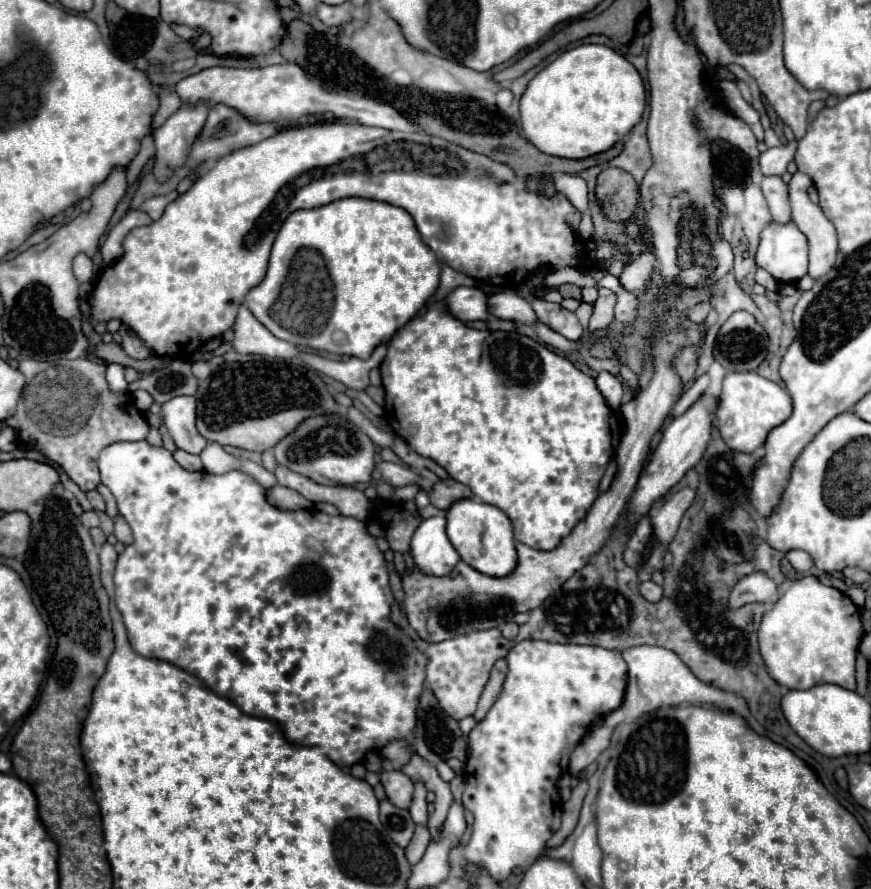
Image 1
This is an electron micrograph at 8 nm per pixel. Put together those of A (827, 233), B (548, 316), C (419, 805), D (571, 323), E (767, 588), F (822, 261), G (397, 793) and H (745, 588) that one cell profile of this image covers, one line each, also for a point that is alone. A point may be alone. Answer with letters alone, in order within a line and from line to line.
A F
B D
C
E H
G

